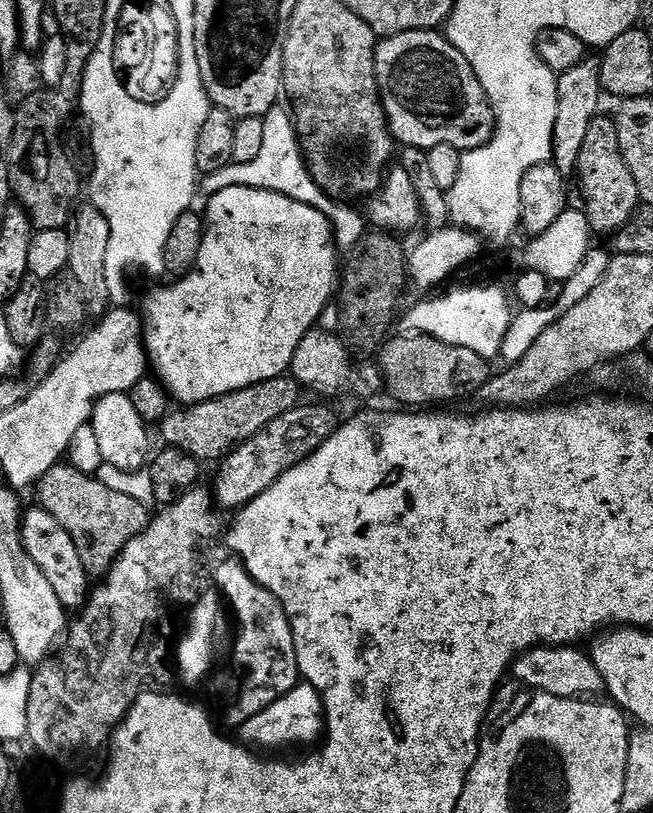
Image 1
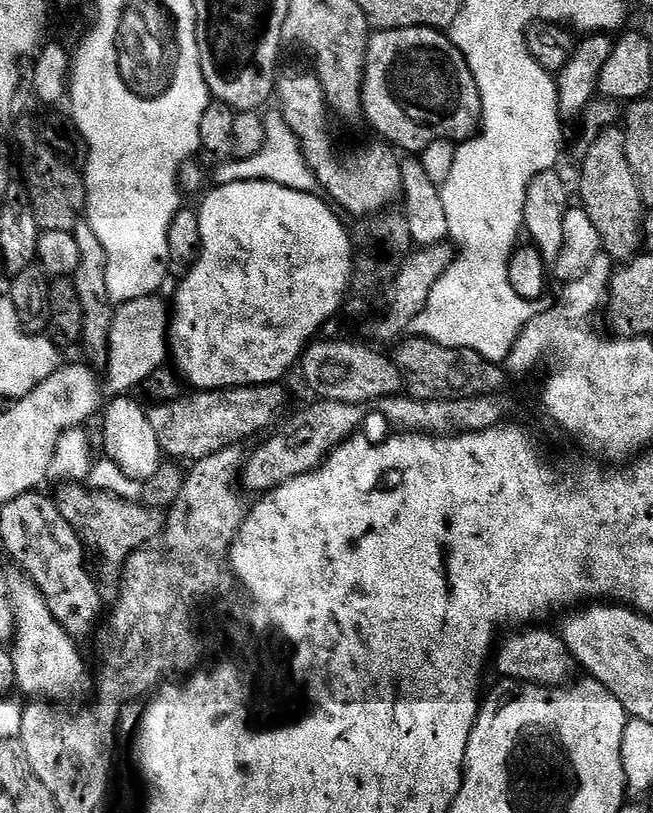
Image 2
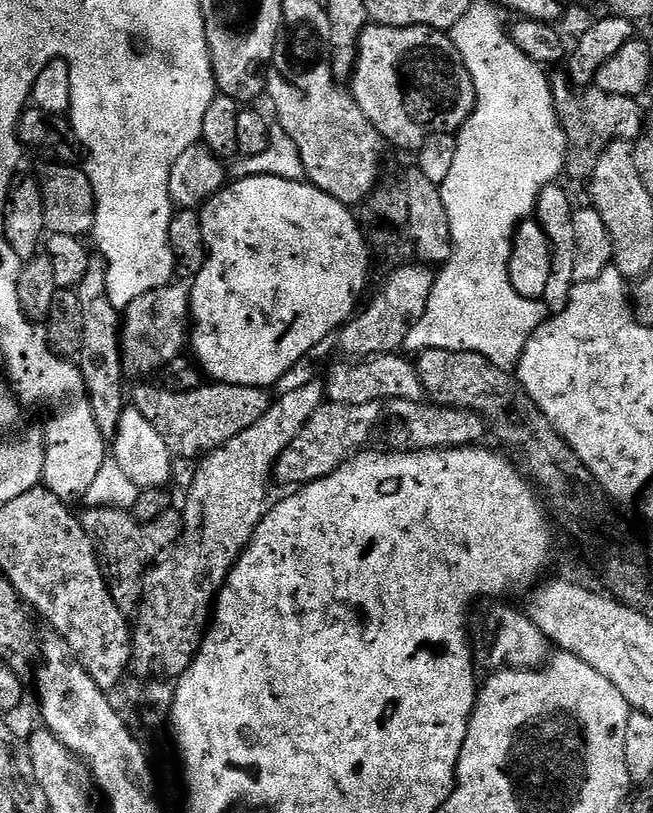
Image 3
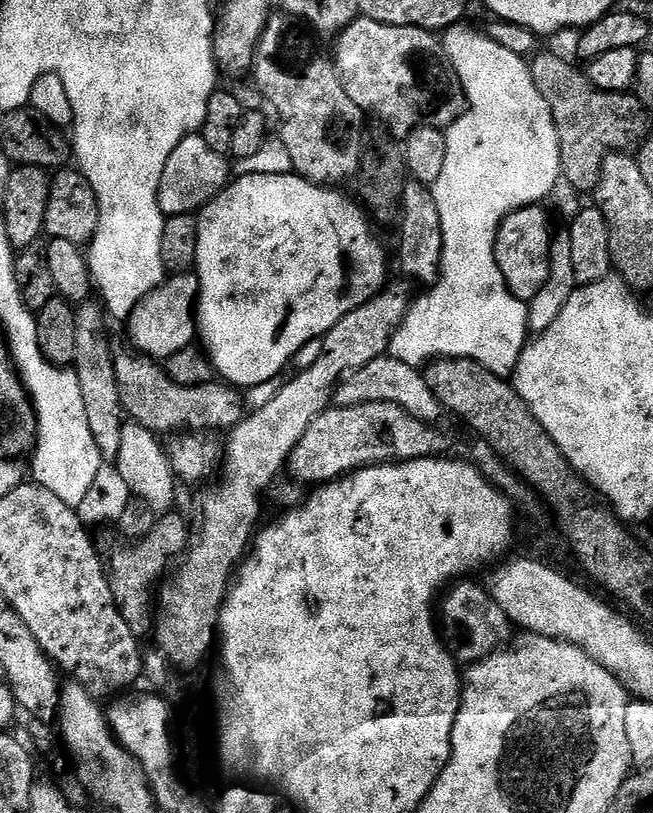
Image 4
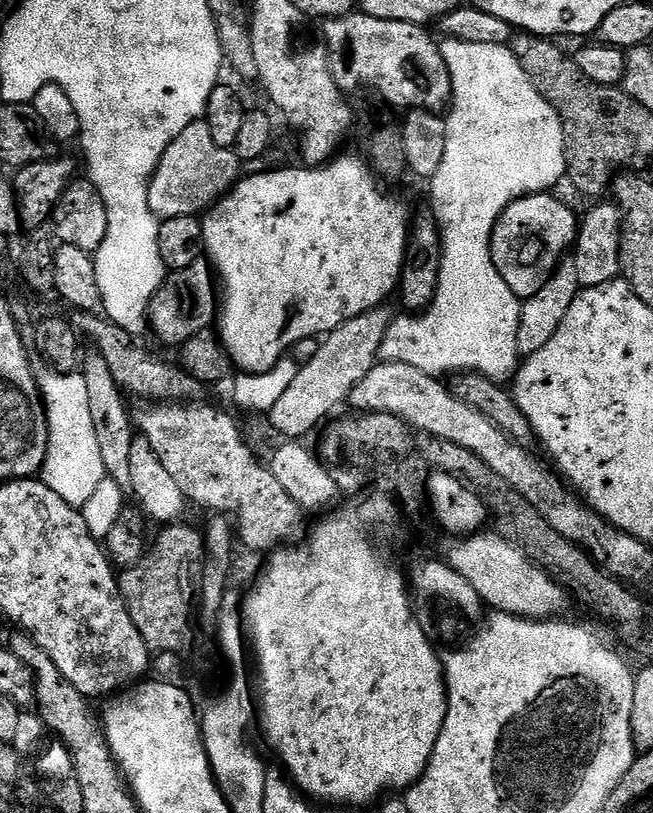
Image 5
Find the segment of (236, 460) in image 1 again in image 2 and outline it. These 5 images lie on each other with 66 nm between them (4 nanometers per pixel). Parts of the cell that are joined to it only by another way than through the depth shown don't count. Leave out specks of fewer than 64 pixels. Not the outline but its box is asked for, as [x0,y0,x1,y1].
[242,399,365,494]

